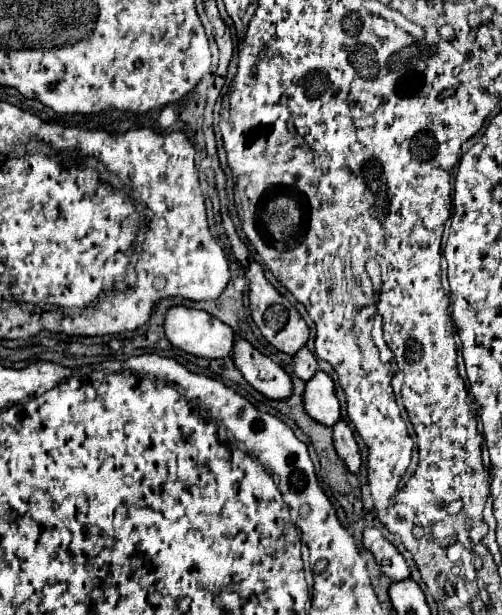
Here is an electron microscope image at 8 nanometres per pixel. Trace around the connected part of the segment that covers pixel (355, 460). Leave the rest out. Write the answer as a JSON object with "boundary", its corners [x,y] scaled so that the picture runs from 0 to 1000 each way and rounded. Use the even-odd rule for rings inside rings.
{"boundary":[[[675,683],[663,693],[663,725],[667,725],[667,735],[679,741],[679,748],[687,751],[691,764],[711,767],[719,758],[715,728],[711,728],[711,719],[703,712],[703,702],[695,699],[695,693],[683,683]]]}

